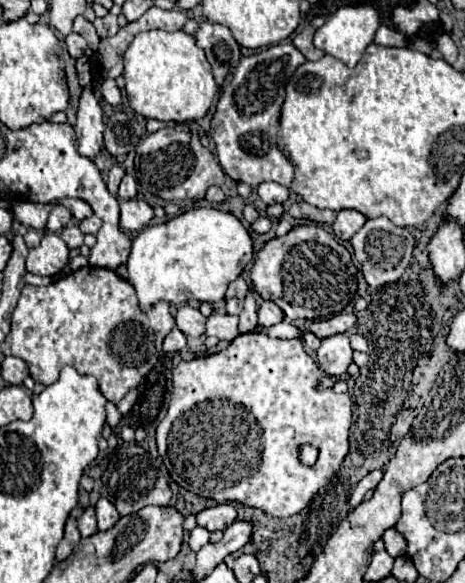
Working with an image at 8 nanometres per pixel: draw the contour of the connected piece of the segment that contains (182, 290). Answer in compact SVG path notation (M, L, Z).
M193 208L165 224L147 226L139 232L127 262L129 284L135 288L143 312L161 300L169 304L189 300L215 304L223 300L227 284L243 272L251 258L251 236L233 214L215 208Z

